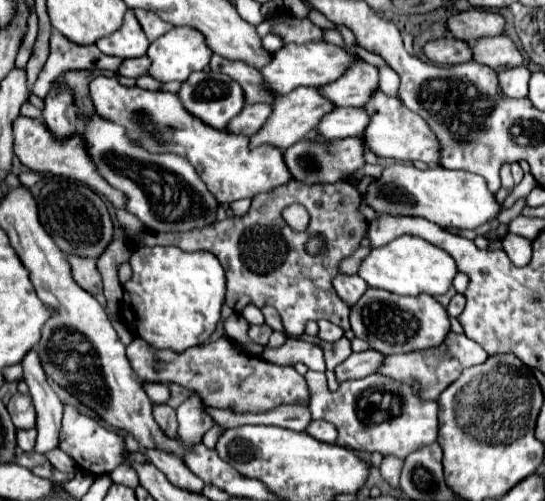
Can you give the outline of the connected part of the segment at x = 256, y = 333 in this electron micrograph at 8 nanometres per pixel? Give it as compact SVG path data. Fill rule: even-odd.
M250 325L250 329L248 329L248 337L254 341L254 343L258 343L258 345L266 345L268 343L268 339L270 339L270 335L272 335L272 327L270 325Z

